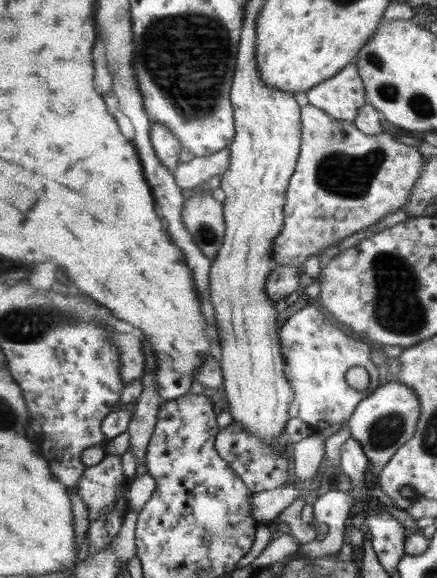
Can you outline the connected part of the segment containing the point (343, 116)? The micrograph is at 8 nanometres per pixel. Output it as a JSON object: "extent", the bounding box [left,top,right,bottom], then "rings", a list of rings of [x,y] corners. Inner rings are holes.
{"extent":[305,61,367,123],"rings":[[[354,61],[345,65],[339,73],[333,75],[330,79],[326,79],[325,82],[319,83],[317,86],[309,89],[305,95],[311,105],[321,108],[321,111],[325,111],[329,117],[349,123],[356,119],[358,109],[367,102],[365,87],[361,77],[359,77],[359,73],[357,73]]]}

